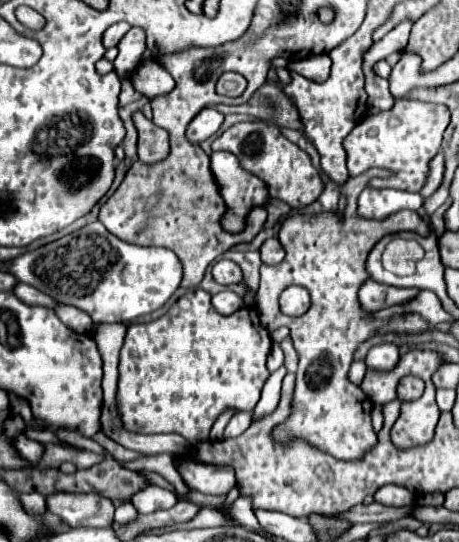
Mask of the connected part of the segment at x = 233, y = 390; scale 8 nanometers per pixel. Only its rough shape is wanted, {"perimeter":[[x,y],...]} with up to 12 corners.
{"perimeter":[[257,309],[127,327],[115,405],[131,433],[209,439],[269,377]]}

